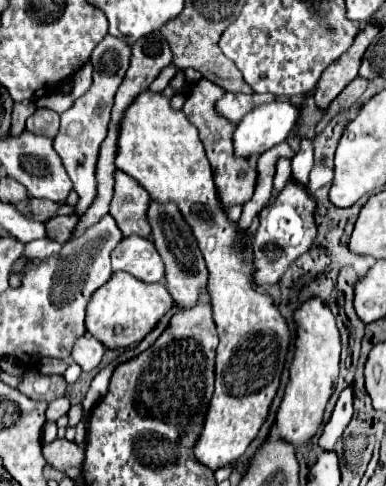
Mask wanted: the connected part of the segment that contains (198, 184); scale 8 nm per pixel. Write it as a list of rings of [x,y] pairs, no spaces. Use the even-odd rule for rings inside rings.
[[[145,90],[135,98],[129,112],[125,112],[117,146],[117,168],[135,178],[155,202],[177,204],[207,262],[219,346],[215,394],[209,402],[203,434],[195,452],[199,462],[217,470],[243,456],[267,420],[271,402],[279,390],[279,378],[291,346],[291,332],[273,298],[261,294],[253,282],[255,266],[249,232],[239,230],[239,224],[227,218],[199,132],[185,114],[181,110],[171,110],[169,100],[159,92],[149,94],[149,90]]]

